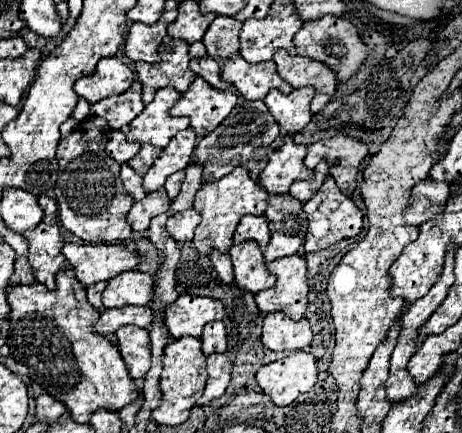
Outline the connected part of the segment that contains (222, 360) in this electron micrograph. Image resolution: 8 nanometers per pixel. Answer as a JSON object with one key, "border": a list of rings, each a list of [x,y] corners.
{"border":[[[211,354],[207,358],[207,372],[209,380],[205,386],[203,396],[197,400],[197,404],[207,404],[219,396],[225,394],[229,380],[231,380],[231,360],[225,354]]]}

